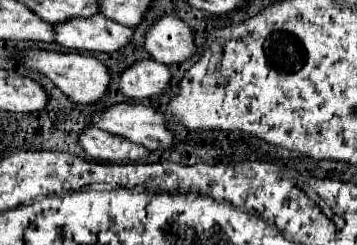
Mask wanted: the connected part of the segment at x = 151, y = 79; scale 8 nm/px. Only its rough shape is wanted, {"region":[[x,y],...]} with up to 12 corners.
{"region":[[142,59],[120,73],[126,97],[160,95],[170,81],[166,65]]}

